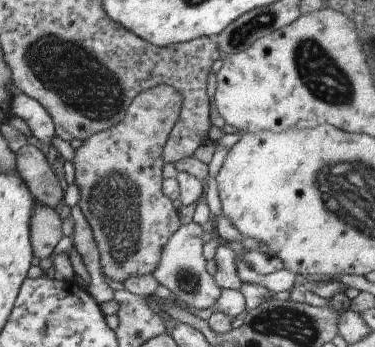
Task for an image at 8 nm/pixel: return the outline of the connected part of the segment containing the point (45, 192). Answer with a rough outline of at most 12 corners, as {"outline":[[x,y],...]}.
{"outline":[[39,148],[16,152],[32,197],[57,209],[64,191]]}

